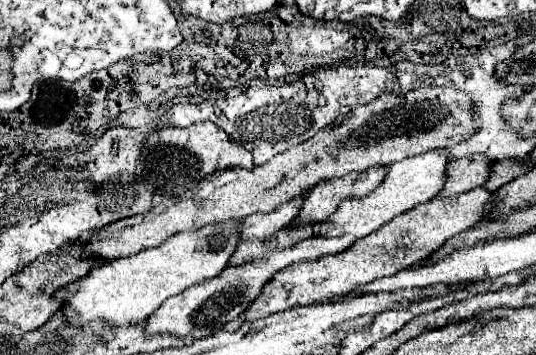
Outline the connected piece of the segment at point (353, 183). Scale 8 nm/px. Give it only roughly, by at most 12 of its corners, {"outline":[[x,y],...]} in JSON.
{"outline":[[385,169],[319,183],[289,227],[321,225],[345,199],[373,191]]}

